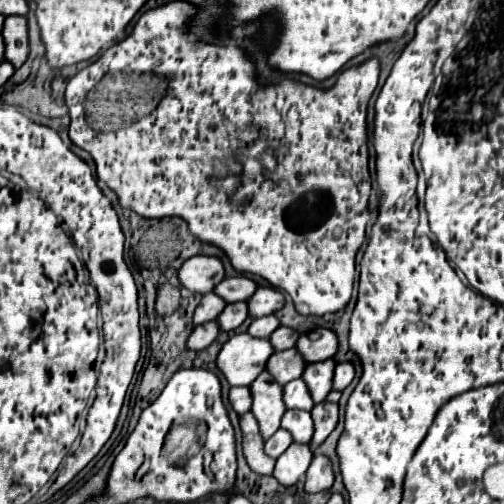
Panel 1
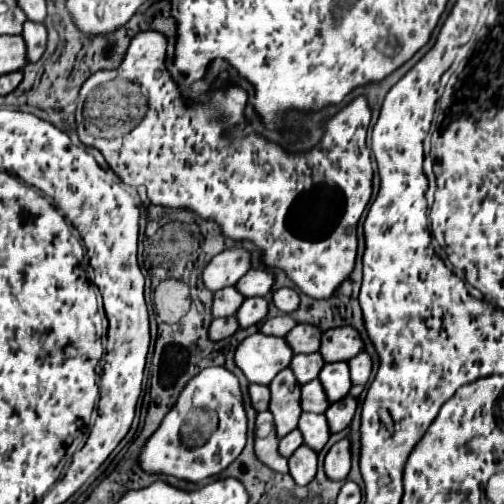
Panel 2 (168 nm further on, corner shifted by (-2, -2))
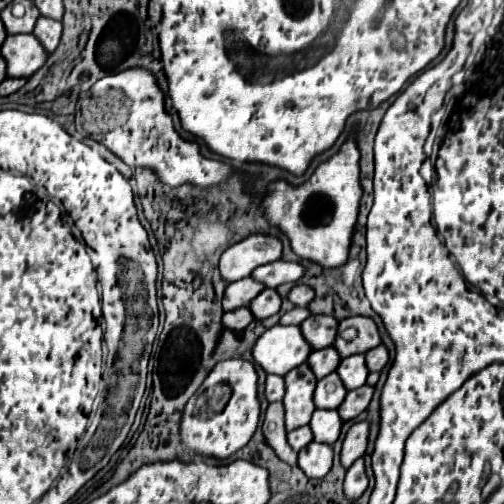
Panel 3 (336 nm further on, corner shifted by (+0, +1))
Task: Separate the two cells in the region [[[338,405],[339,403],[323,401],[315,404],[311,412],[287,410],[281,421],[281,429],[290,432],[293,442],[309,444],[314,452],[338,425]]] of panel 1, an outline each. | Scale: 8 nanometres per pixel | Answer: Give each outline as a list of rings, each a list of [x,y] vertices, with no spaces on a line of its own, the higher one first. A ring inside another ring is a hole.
[[[323,401],[314,405],[311,410],[312,420],[314,420],[315,433],[312,441],[309,443],[311,451],[315,451],[319,445],[324,443],[325,439],[334,431],[338,425],[339,403]]]
[[[287,410],[287,413],[283,415],[283,421],[281,421],[281,429],[290,432],[293,442],[309,444],[315,433],[311,412]]]

